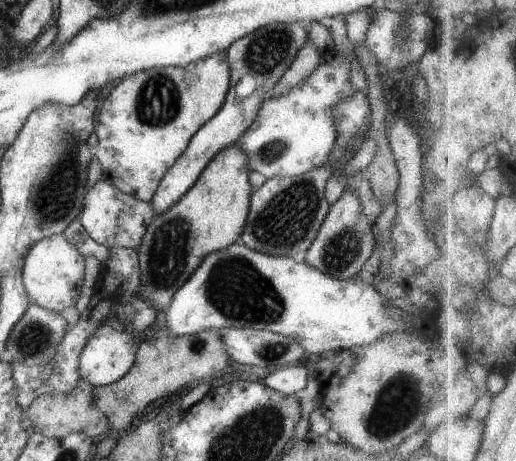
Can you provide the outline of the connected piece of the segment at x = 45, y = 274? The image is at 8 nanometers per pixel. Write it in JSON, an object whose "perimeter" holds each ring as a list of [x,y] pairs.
{"perimeter":[[[63,233],[37,241],[26,254],[22,272],[23,284],[31,303],[53,312],[74,307],[82,293],[85,258]]]}

